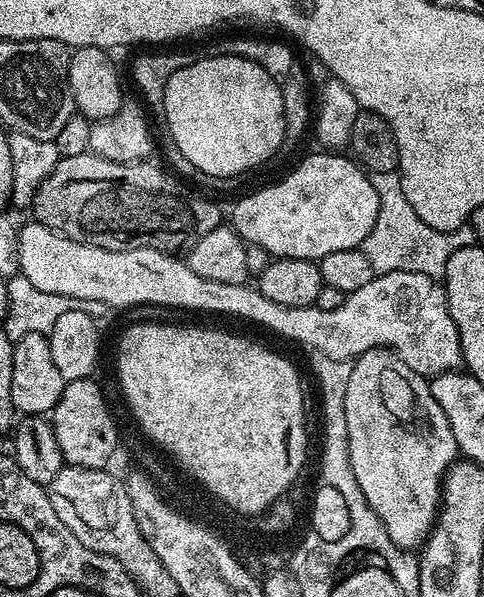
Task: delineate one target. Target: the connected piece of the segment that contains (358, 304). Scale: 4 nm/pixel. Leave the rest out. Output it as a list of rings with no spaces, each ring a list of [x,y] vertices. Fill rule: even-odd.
[[[30,222],[17,232],[19,272],[45,294],[68,296],[73,302],[96,300],[127,308],[130,304],[164,304],[167,308],[188,308],[191,312],[220,312],[252,320],[287,340],[296,340],[331,360],[354,361],[371,348],[390,348],[422,376],[454,372],[463,364],[459,331],[449,314],[446,287],[438,279],[419,272],[384,271],[376,274],[361,290],[344,295],[337,310],[290,308],[269,302],[258,287],[226,284],[201,278],[178,255],[152,248],[98,248]]]

